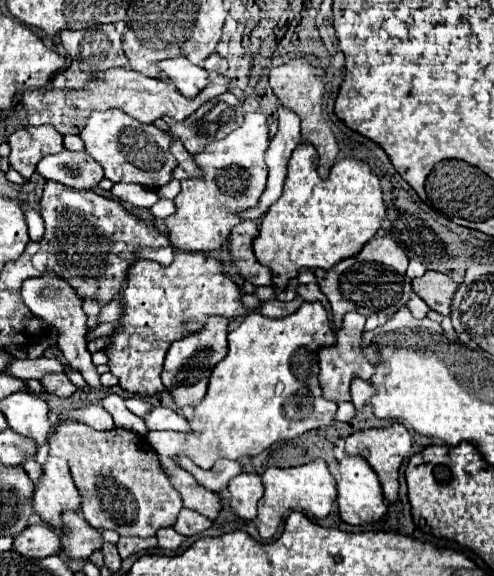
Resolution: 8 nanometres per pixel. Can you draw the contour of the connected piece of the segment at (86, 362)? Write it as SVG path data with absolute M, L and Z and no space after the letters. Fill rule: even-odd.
M44 276L44 280L52 280L52 288L58 290L56 296L52 298L44 298L42 292L22 292L24 294L24 302L28 304L28 308L32 312L36 312L38 318L48 320L56 330L58 330L58 348L64 352L66 362L74 368L80 370L80 374L84 376L84 380L88 382L88 386L100 388L100 374L96 372L96 366L92 364L92 356L86 348L86 314L82 310L82 302L78 300L76 292L72 292L72 288L68 288L68 284L56 276Z

